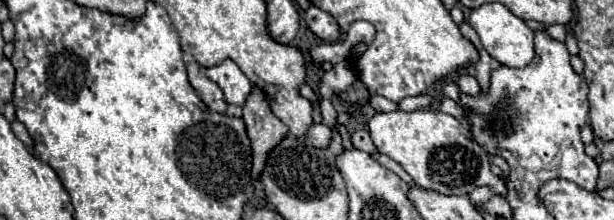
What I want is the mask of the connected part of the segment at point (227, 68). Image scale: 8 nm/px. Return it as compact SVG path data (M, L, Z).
M226 59L224 63L220 63L216 67L204 69L204 73L208 79L212 79L212 81L216 81L216 85L220 85L220 89L224 91L224 99L230 105L244 105L246 97L252 91L252 83L248 81L248 77L230 59Z

